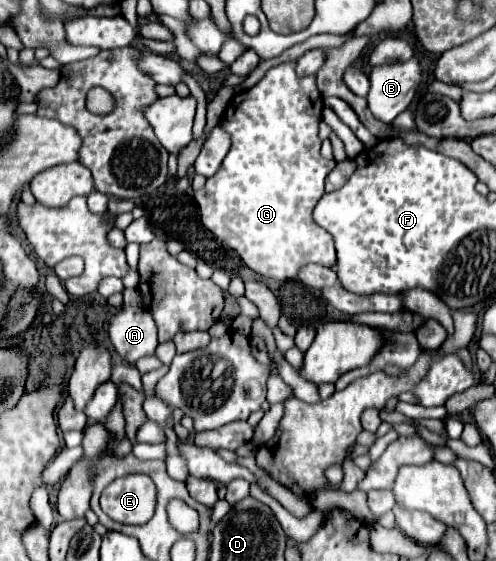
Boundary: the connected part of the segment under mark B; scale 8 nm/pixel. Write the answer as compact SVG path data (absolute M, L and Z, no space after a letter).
M416 58L372 68L370 92L366 96L370 112L378 120L390 124L400 112L410 106L420 78L420 66Z

